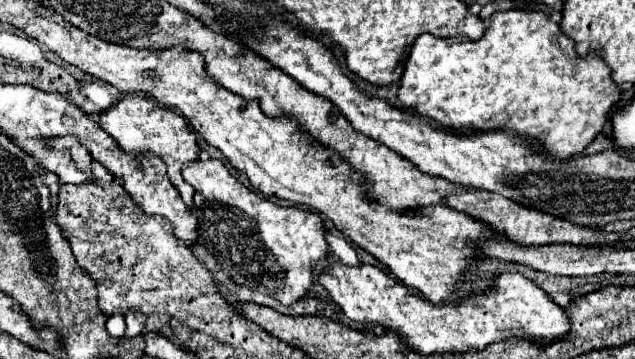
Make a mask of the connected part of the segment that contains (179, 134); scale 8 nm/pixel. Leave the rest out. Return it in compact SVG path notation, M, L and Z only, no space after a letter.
M128 94L122 100L118 100L116 104L112 104L108 110L104 110L100 114L98 124L116 138L116 142L128 152L128 154L146 154L146 152L154 152L158 156L162 156L162 160L168 166L168 178L170 182L176 186L176 190L180 192L182 200L190 206L192 204L192 196L190 190L194 190L188 182L184 182L180 170L184 166L184 162L190 162L194 158L198 158L198 144L196 144L196 136L194 130L188 126L188 122L178 116L176 112L172 112L170 108L160 108L160 106L152 106L154 102L148 96L140 96L140 94Z

